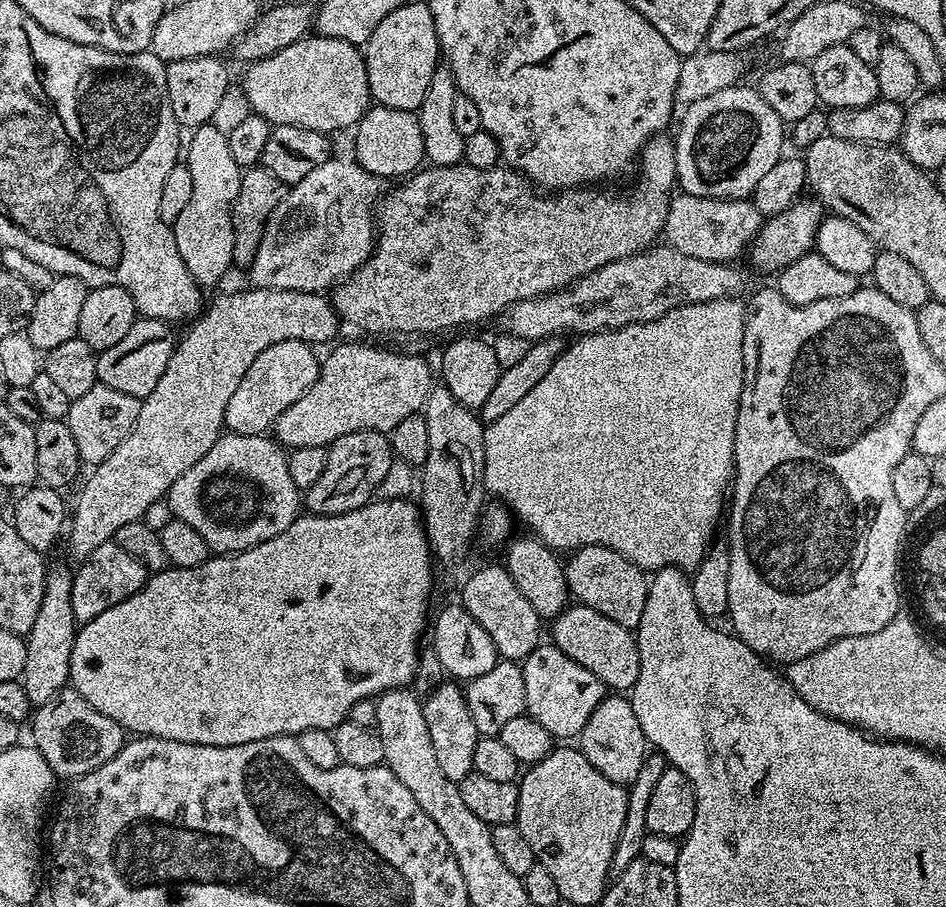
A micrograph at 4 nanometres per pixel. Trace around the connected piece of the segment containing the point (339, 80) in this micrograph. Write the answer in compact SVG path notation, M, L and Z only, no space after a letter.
M309 34L270 58L251 63L247 68L242 80L244 96L252 106L251 111L266 118L273 126L298 125L315 132L333 134L344 128L355 127L372 102L363 53L357 45L344 39Z

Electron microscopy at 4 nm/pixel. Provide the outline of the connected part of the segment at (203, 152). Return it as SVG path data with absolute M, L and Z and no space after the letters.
M212 122L203 124L189 135L192 136L189 140L187 137L186 163L190 178L194 178L194 191L186 210L182 210L170 226L178 254L182 254L182 262L186 262L186 270L190 270L201 286L218 283L227 274L228 268L233 267L232 207L234 198L238 198L242 175L238 162L234 162L234 157L230 155L227 131L214 125Z

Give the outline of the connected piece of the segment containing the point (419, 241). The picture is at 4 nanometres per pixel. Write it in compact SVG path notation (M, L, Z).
M661 134L652 137L644 145L640 164L640 181L633 186L632 192L603 192L600 186L581 186L557 191L555 194L545 194L526 176L507 166L495 166L488 169L475 169L474 166L461 162L445 168L424 166L412 173L397 186L393 192L385 191L374 213L374 247L367 262L358 270L349 274L346 280L340 281L331 289L332 308L345 325L353 324L364 332L373 332L376 336L388 336L391 332L409 332L416 336L419 332L448 332L451 328L460 328L463 324L480 324L483 320L499 317L512 304L520 300L529 300L535 296L544 296L576 283L586 274L598 270L615 260L627 256L635 256L637 252L645 252L661 239L668 201L674 195L677 187L676 179L676 141L671 135Z

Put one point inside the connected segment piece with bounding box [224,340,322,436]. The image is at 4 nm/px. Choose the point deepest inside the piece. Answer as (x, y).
(282, 373)

